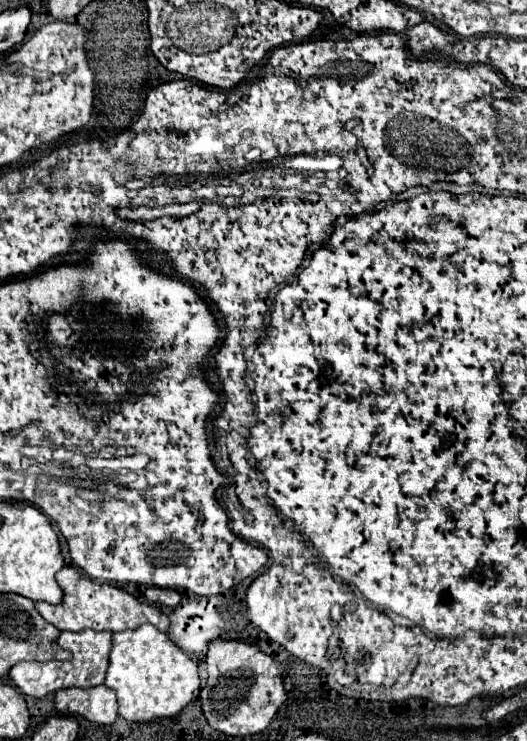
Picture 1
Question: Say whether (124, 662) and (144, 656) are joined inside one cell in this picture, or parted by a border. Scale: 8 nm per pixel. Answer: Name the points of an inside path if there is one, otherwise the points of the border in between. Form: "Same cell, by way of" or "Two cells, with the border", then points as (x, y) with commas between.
Same cell, by way of (126, 656)

